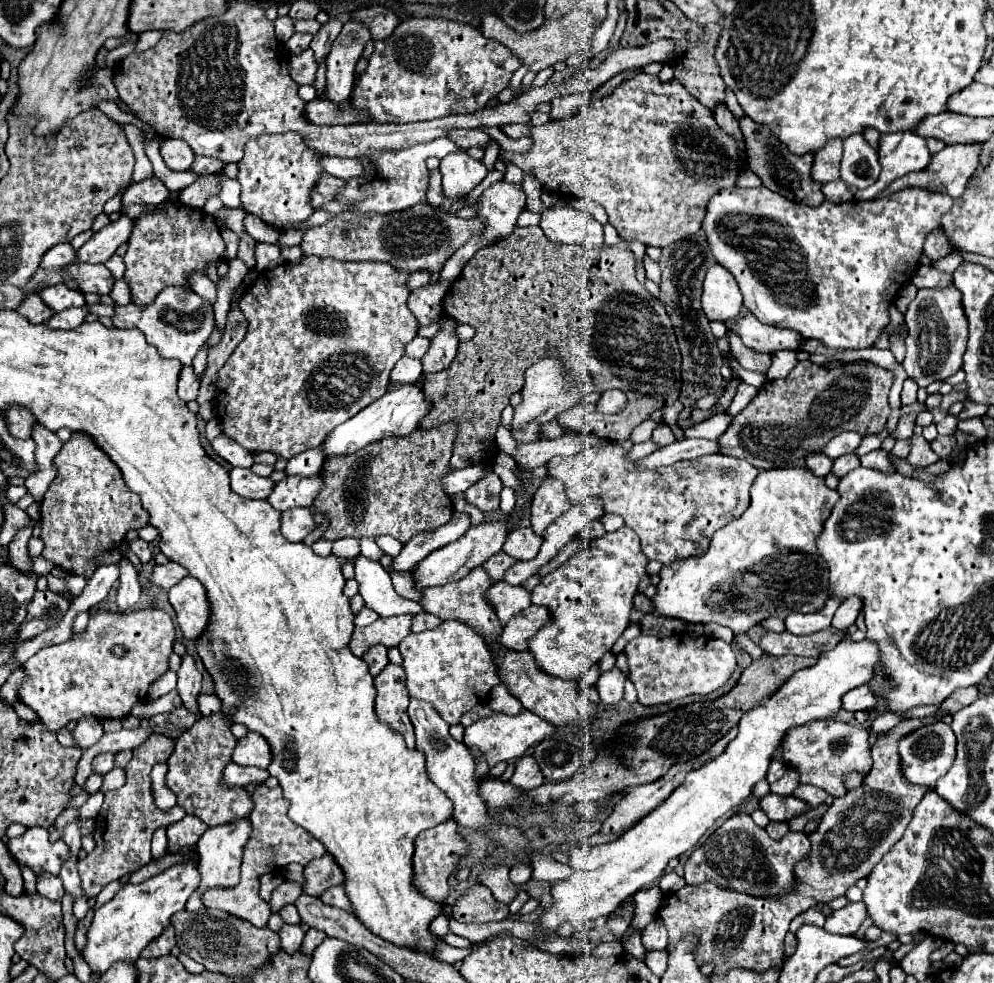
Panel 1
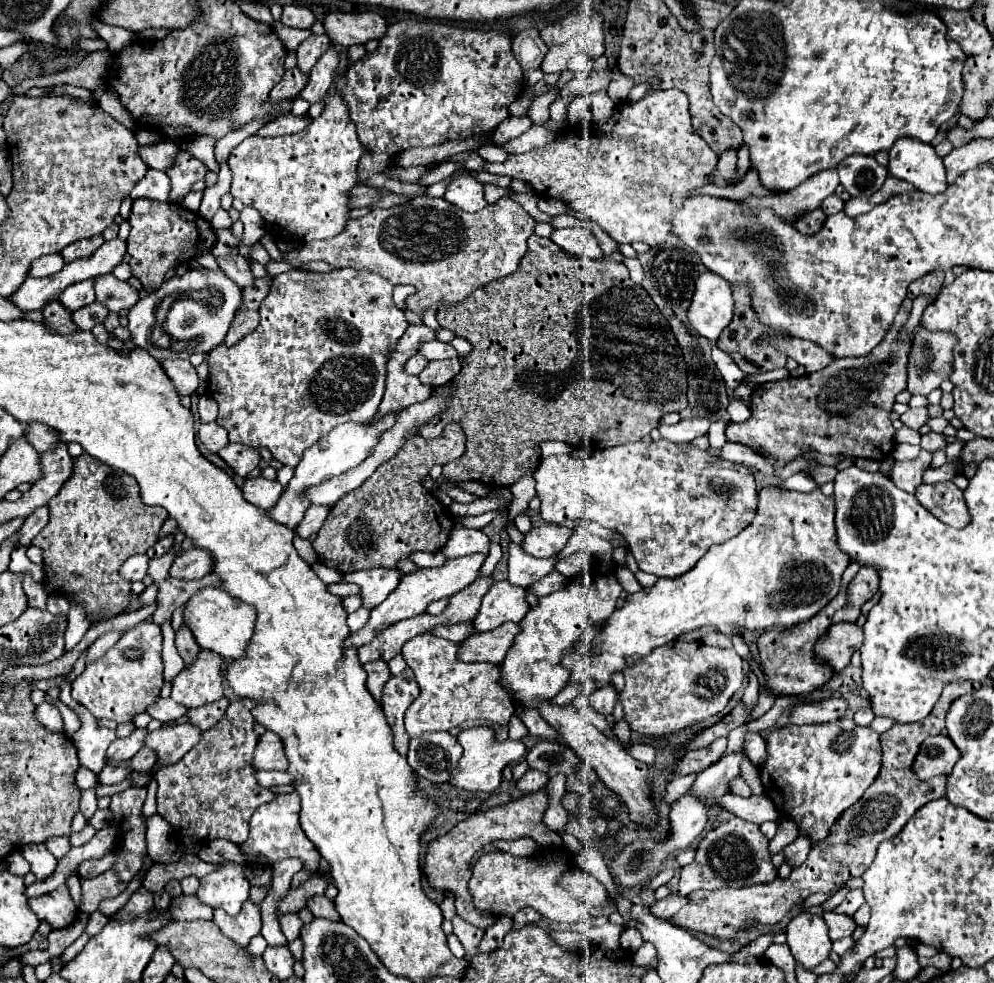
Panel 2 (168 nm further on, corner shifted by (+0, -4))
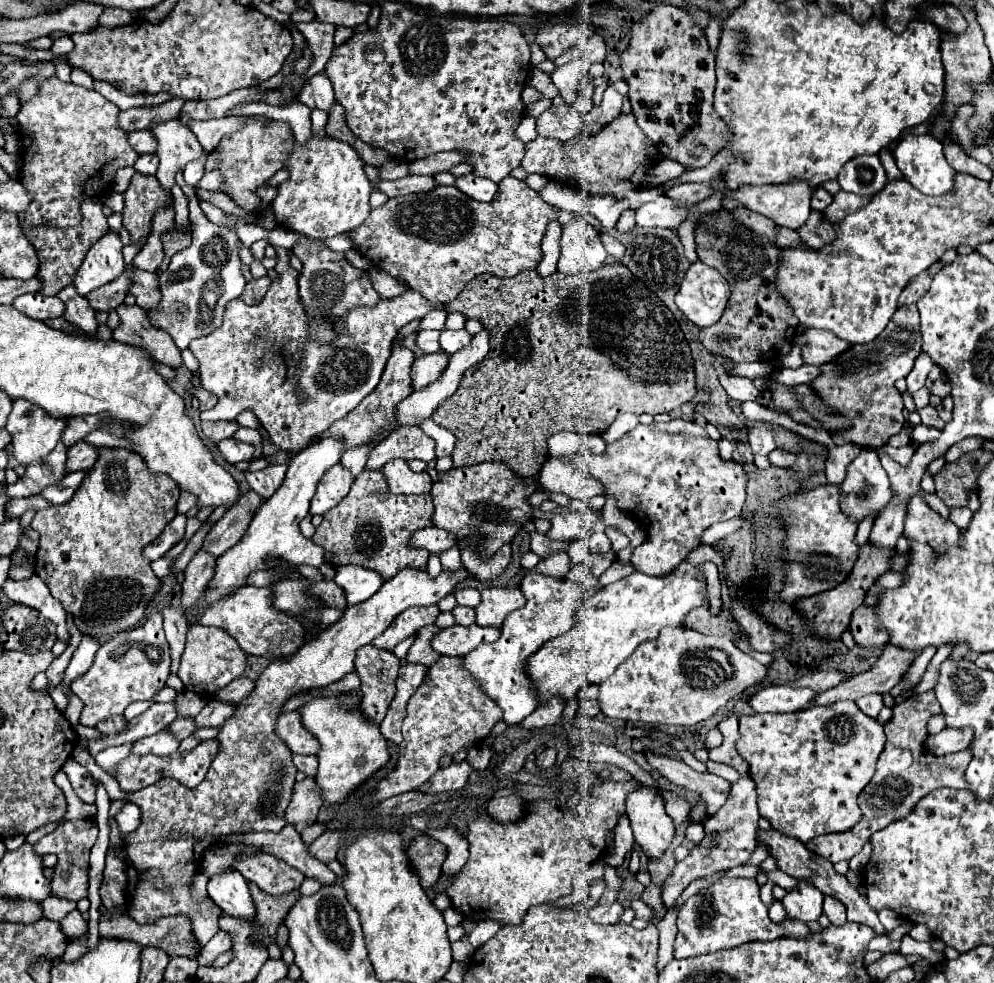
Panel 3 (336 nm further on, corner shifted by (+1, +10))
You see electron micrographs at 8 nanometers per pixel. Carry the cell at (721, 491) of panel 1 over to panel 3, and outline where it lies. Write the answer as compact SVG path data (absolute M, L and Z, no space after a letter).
M686 420L652 422L648 426L640 424L628 434L624 434L620 440L608 444L602 454L594 454L592 450L586 448L576 454L554 456L554 458L570 462L578 470L598 480L604 486L604 496L614 498L620 510L628 512L628 516L632 516L646 528L646 540L632 552L632 564L636 570L650 576L670 574L680 562L686 560L686 556L694 548L700 546L700 538L706 528L710 528L714 522L722 522L738 516L746 502L748 474L742 462L724 460L718 452L718 444L712 438L704 434L698 436L688 434Z

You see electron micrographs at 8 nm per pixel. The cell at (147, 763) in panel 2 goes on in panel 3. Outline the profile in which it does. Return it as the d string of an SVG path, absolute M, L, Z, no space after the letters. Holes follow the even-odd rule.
M176 718L176 720L166 728L166 732L172 732L172 734L176 736L176 740L188 738L194 730L196 730L196 726L194 726L194 720L192 720L192 718ZM180 730L182 730L182 734L180 734Z

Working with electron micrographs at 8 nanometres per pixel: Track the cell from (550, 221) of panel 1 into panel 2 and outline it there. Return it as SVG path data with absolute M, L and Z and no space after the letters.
M561 228L561 230L553 230L551 240L565 250L569 256L575 258L583 258L583 260L601 260L603 252L595 240L595 236L591 232L587 232L585 228Z

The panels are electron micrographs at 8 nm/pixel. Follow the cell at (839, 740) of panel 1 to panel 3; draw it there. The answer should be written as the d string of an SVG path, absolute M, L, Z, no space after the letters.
M834 702L828 706L812 706L792 714L740 714L738 752L750 764L750 776L758 790L758 810L770 820L772 828L808 842L822 834L844 832L858 824L858 794L872 780L876 760L884 750L884 730L876 718L866 716L854 702Z

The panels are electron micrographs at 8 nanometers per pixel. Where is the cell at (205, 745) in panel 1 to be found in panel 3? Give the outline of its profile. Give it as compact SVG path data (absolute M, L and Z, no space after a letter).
M402 568L392 580L386 580L382 584L382 588L370 600L348 606L344 616L338 622L330 624L314 640L308 640L304 646L300 646L300 650L296 654L292 654L290 658L278 658L278 660L270 662L270 666L258 676L256 686L248 694L248 698L244 702L236 704L236 712L218 728L216 740L220 744L220 752L212 760L212 766L210 766L210 770L200 786L184 788L174 778L162 778L152 786L146 786L138 792L128 794L126 800L138 804L142 810L140 826L136 828L136 832L126 836L126 866L128 866L128 904L126 906L128 906L128 916L132 916L138 924L150 924L162 916L186 914L192 920L192 932L194 932L196 940L200 940L198 944L204 946L218 932L218 914L220 914L220 908L216 908L216 904L210 898L196 904L190 896L190 884L192 884L192 878L198 870L198 862L200 862L204 850L222 842L222 838L228 834L264 832L264 830L278 832L286 826L282 814L284 814L284 808L288 806L292 786L296 782L296 768L292 764L292 752L274 734L274 722L280 714L282 702L286 698L294 696L296 692L304 692L304 690L312 690L312 688L324 688L324 686L340 680L348 672L352 672L356 650L360 646L370 644L376 636L380 636L400 612L404 612L410 606L436 604L440 598L448 596L454 590L454 586L464 582L468 576L470 574L466 568L458 568L454 572L442 570L436 578L432 578L426 570Z

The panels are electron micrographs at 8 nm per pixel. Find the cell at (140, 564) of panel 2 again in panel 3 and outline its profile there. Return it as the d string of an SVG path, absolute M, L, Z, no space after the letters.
M178 514L178 516L164 528L164 532L162 532L152 544L148 544L148 546L144 548L144 558L150 560L150 562L162 558L162 556L182 538L184 526L186 526L186 516L184 516L184 514Z

